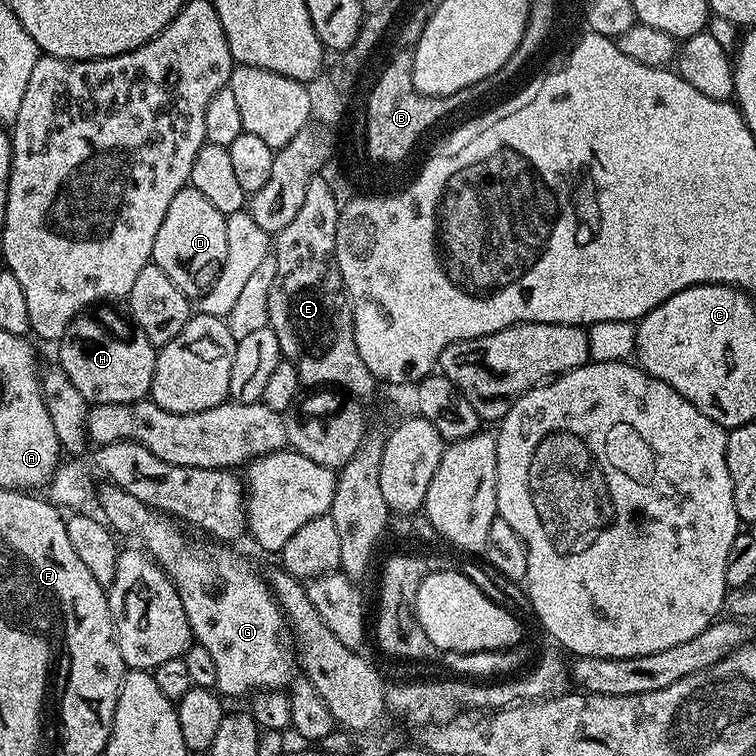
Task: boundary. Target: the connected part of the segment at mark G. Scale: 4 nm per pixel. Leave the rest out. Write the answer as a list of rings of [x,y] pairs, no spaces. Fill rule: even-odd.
[[[104,482],[100,488],[100,508],[103,519],[121,537],[133,536],[137,540],[133,541],[143,546],[148,555],[163,568],[165,574],[172,577],[176,593],[182,598],[182,606],[192,627],[195,643],[201,644],[214,661],[218,673],[215,691],[221,697],[244,695],[247,697],[261,690],[284,690],[291,685],[298,672],[298,656],[294,651],[294,640],[290,635],[284,611],[280,609],[280,604],[272,595],[267,579],[263,575],[259,576],[232,549],[235,547],[224,542],[195,544],[192,540],[184,541],[184,532],[180,529],[183,527],[175,519],[156,511],[149,504],[143,504],[138,498],[134,498],[134,494],[122,490],[111,482]]]

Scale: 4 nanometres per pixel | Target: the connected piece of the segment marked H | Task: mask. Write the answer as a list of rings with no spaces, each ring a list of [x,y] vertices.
[[[93,306],[80,313],[69,324],[64,335],[58,341],[60,347],[60,360],[58,366],[78,386],[78,394],[88,400],[89,405],[134,403],[143,400],[152,391],[154,370],[156,369],[157,345],[151,344],[142,334],[142,330],[133,326],[127,319],[124,320],[115,312],[112,306]]]

